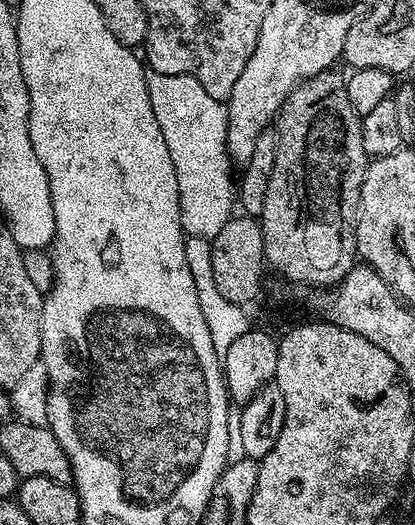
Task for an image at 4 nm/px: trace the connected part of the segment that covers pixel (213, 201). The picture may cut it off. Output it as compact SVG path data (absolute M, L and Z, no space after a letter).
M149 71L148 89L154 118L158 118L158 130L162 130L162 138L166 138L166 150L170 150L174 174L178 174L180 224L184 228L184 235L210 242L218 230L222 230L222 226L226 226L226 222L232 219L238 204L238 184L235 179L232 181L234 165L232 157L228 155L228 109L221 101L210 98L210 94L202 90L202 82L193 76Z

